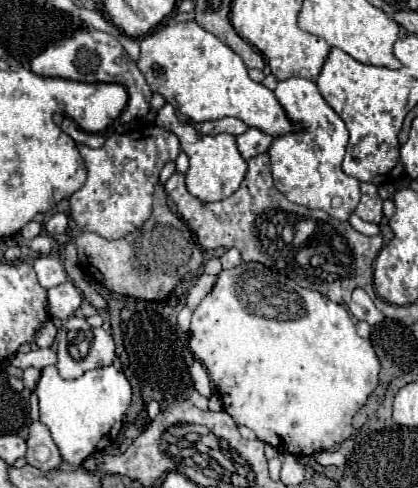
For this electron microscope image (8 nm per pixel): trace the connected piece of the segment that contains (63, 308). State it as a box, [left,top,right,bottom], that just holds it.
[47,281,83,319]

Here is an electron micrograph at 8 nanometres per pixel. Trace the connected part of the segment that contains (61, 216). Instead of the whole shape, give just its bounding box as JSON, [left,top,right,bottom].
[45,213,69,235]

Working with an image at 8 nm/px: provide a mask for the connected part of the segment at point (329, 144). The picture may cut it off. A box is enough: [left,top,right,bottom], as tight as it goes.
[269,77,359,221]

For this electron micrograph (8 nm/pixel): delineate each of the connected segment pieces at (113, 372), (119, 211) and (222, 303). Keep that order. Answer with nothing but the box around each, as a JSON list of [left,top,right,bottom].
[[35,363,131,467],[69,129,179,239],[189,263,379,455]]

